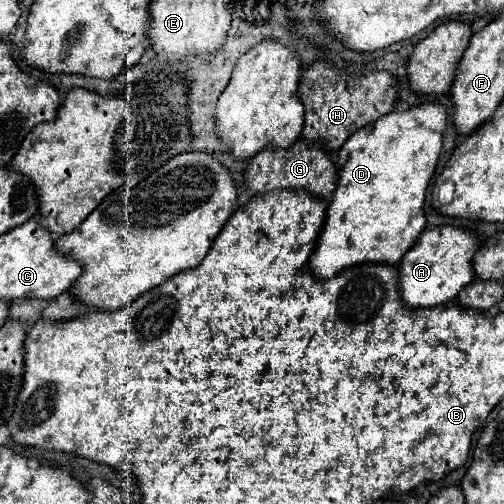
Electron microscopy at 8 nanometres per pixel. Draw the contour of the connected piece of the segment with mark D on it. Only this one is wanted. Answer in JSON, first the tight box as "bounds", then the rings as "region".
{"bounds":[309,102,447,280],"region":[[[425,102],[401,112],[391,112],[349,136],[343,148],[335,154],[337,188],[327,206],[323,230],[317,240],[315,252],[309,258],[309,270],[313,272],[313,276],[317,276],[319,280],[327,280],[355,264],[365,262],[389,266],[399,264],[401,256],[415,244],[415,240],[425,228],[423,200],[427,184],[439,160],[445,118],[447,118],[445,106]]]}

